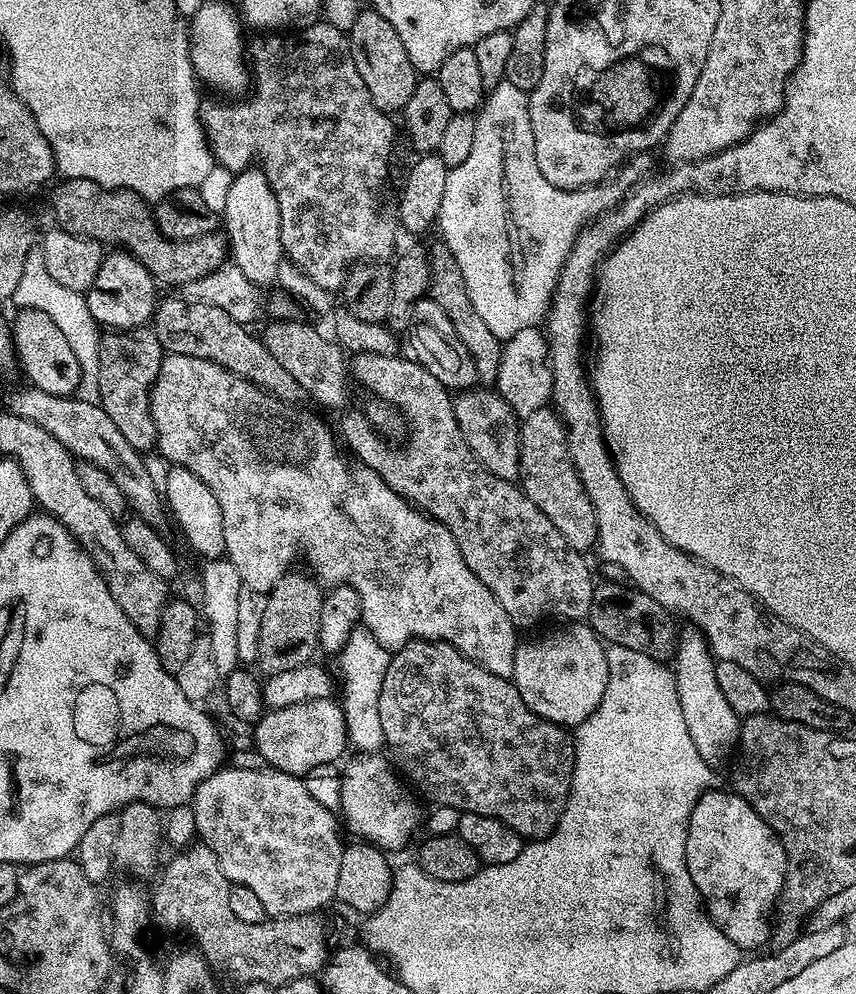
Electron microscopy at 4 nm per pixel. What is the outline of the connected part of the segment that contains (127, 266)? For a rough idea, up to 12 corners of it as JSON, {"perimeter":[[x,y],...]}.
{"perimeter":[[112,250],[86,293],[101,329],[156,315],[158,285],[131,251]]}

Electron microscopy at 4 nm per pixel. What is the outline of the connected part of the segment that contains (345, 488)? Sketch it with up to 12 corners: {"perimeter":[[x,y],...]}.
{"perimeter":[[165,355],[156,448],[267,594],[308,559],[383,648],[518,643],[454,534],[312,412]]}

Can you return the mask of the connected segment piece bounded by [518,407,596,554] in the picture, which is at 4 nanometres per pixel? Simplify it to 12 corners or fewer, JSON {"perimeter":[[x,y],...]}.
{"perimeter":[[551,407],[520,426],[518,486],[578,553],[596,515]]}

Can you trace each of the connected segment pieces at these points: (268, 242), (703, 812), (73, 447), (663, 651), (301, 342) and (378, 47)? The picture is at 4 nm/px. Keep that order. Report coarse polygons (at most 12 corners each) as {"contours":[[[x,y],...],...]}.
{"contours":[[[259,167],[235,173],[222,228],[231,263],[275,285],[278,198]],[[735,791],[705,792],[686,866],[741,950],[769,943],[784,848]],[[11,394],[8,411],[118,482],[127,507],[164,530],[166,500],[145,457],[99,402]],[[635,586],[593,603],[601,641],[673,659],[673,613]],[[300,318],[273,319],[266,350],[324,408],[348,400],[345,349]],[[364,8],[349,28],[374,106],[403,113],[418,73],[395,27]]]}

